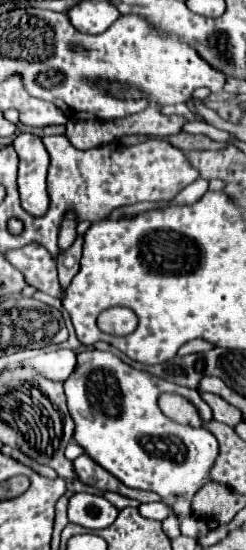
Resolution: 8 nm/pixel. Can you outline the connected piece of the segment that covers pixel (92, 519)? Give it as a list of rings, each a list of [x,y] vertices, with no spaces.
[[[75,493],[69,499],[69,521],[85,529],[107,529],[117,519],[119,511],[101,495]]]

